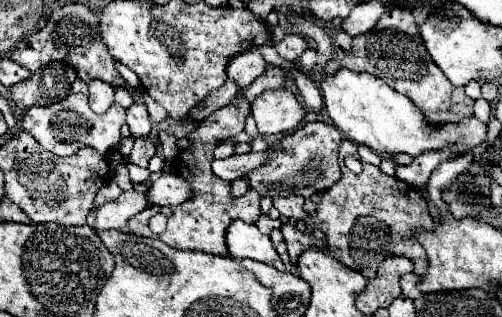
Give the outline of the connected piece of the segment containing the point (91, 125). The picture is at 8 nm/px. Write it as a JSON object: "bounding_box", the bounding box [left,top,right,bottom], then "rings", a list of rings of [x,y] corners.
{"bounding_box":[21,93,125,157],"rings":[[[71,93],[63,101],[53,103],[49,107],[31,107],[25,115],[27,117],[23,117],[23,123],[21,123],[23,129],[27,129],[41,143],[43,149],[47,149],[55,155],[61,155],[61,157],[73,155],[81,147],[93,147],[101,155],[113,151],[121,141],[119,129],[125,123],[125,111],[121,107],[117,107],[117,103],[111,105],[107,113],[97,115],[89,109],[87,97],[81,93]]]}

